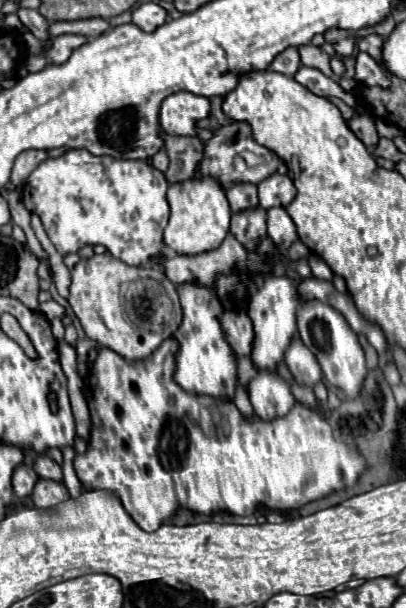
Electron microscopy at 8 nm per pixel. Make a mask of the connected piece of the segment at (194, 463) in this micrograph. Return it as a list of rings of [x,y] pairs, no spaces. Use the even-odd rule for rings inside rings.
[[[170,337],[150,357],[138,363],[130,363],[106,347],[98,351],[86,383],[86,399],[92,413],[90,447],[84,455],[74,459],[74,469],[84,489],[112,491],[120,497],[124,509],[144,531],[156,531],[178,507],[204,515],[212,515],[220,509],[226,509],[232,515],[252,515],[258,505],[288,511],[322,499],[332,491],[352,487],[358,481],[366,467],[364,457],[336,441],[328,421],[306,405],[296,403],[284,417],[262,421],[258,415],[246,419],[230,399],[210,399],[186,393],[174,381],[178,347],[178,341]],[[204,411],[210,413],[210,425],[200,423]],[[222,437],[266,437],[266,469],[262,453],[264,441],[254,441],[254,445],[244,449],[242,457],[240,443]]]

